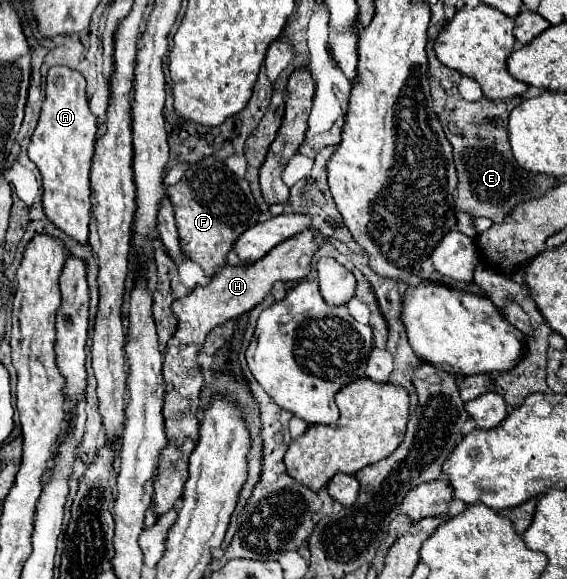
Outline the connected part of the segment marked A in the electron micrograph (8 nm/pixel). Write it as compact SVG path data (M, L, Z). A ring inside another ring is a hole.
M67 66L49 68L41 116L31 136L27 154L41 172L45 216L81 246L87 244L91 222L89 170L95 150L95 134L97 122L87 104L85 78Z

